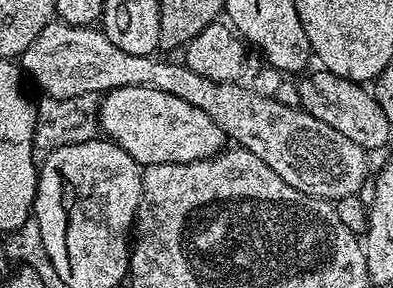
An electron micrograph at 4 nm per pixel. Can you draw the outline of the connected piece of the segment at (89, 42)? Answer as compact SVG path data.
M53 20L38 33L37 39L33 40L29 48L20 55L19 64L22 71L26 75L28 73L36 84L45 90L43 92L48 97L67 98L87 94L99 96L117 88L143 86L157 88L158 91L168 92L169 95L186 100L194 107L200 108L217 123L230 141L235 140L236 145L260 157L265 164L269 165L269 168L273 168L273 172L277 172L277 176L281 176L281 180L285 180L285 184L297 188L297 192L305 192L305 196L328 200L353 197L358 195L362 185L369 178L368 151L353 144L353 140L349 140L346 136L341 136L341 132L329 128L329 124L324 124L322 120L309 116L309 112L300 110L298 105L286 106L285 103L278 102L275 98L241 85L243 84L241 82L209 80L209 78L195 74L187 66L173 64L165 58L157 59L158 57L155 56L133 56L132 53L122 52L121 48L117 48L108 40L102 29L98 27L73 26L67 22Z

